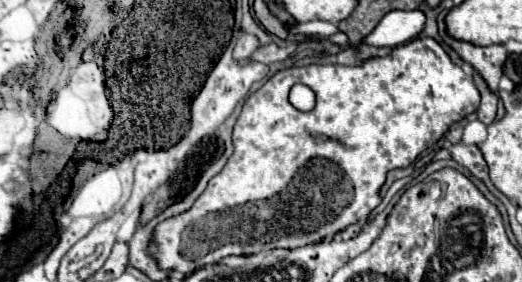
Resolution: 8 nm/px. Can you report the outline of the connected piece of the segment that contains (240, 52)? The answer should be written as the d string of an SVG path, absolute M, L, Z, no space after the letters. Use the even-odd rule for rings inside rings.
M242 34L240 40L236 42L236 48L234 48L234 60L242 62L242 60L250 58L256 48L258 48L258 38L252 34Z

